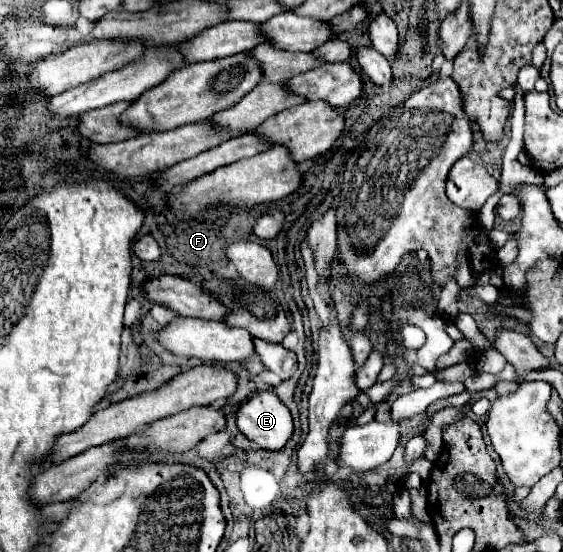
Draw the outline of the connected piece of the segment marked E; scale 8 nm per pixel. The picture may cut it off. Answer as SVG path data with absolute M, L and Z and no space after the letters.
M256 391L242 401L236 423L260 449L282 451L294 433L290 409L272 391Z

